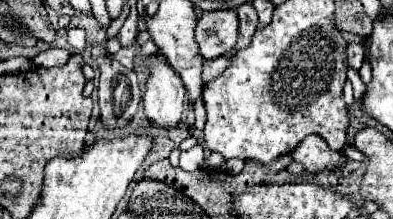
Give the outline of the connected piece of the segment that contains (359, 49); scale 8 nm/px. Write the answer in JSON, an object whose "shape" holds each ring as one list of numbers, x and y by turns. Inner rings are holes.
{"shape":[[358,42,348,44,348,64,350,64,352,68,360,70,362,60,364,60,364,46,362,46,362,44,358,44]]}

